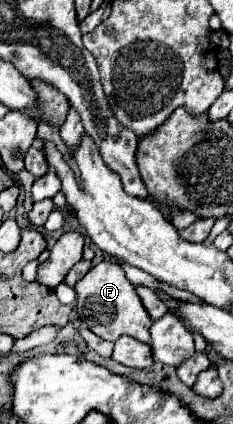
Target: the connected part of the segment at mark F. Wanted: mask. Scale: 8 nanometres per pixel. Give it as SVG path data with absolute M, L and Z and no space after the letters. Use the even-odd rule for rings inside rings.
M102 261L94 265L76 285L76 313L82 319L82 323L96 333L98 337L106 341L116 341L120 335L136 337L142 343L150 341L150 325L152 319L148 311L144 311L144 305L140 297L136 295L134 285L126 279L122 267L112 261Z

